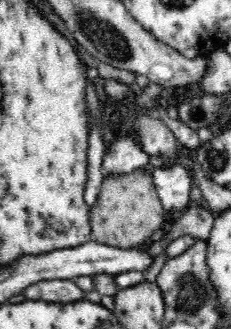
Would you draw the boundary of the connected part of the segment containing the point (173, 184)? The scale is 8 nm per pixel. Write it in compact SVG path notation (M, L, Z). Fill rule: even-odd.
M171 165L169 168L153 168L152 176L160 202L166 212L183 211L190 205L192 199L189 197L189 193L191 193L192 181L189 172L183 166Z

